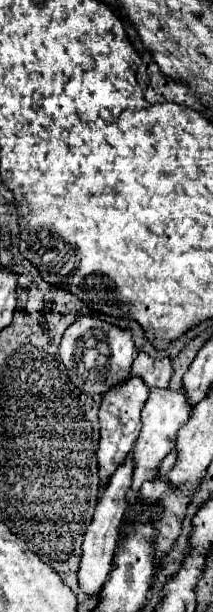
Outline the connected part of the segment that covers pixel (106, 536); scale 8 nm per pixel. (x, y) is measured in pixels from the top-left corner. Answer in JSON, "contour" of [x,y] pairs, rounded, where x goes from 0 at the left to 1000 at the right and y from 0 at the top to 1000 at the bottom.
{"contour":[[[601,745],[582,752],[582,758],[526,775],[526,781],[516,781],[516,788],[507,788],[507,794],[498,794],[488,807],[469,810],[460,827],[441,833],[441,850],[394,873],[385,915],[376,915],[376,928],[366,928],[366,958],[413,974],[469,974],[469,964],[507,948],[526,912],[535,912],[535,902],[545,902],[545,892],[554,892],[554,866],[563,866],[582,840],[601,833],[592,804],[601,804],[610,788],[620,788],[620,768],[629,768],[620,745]]]}

